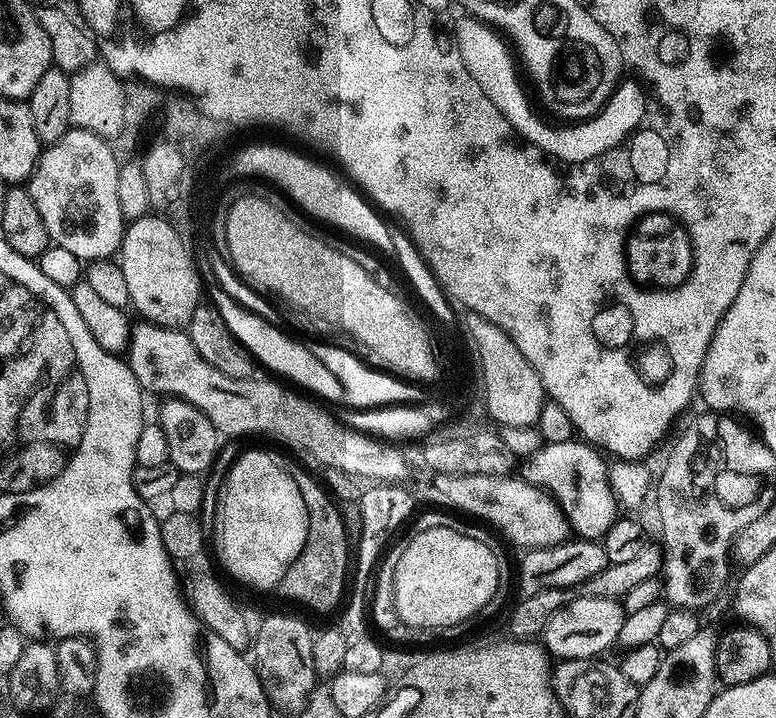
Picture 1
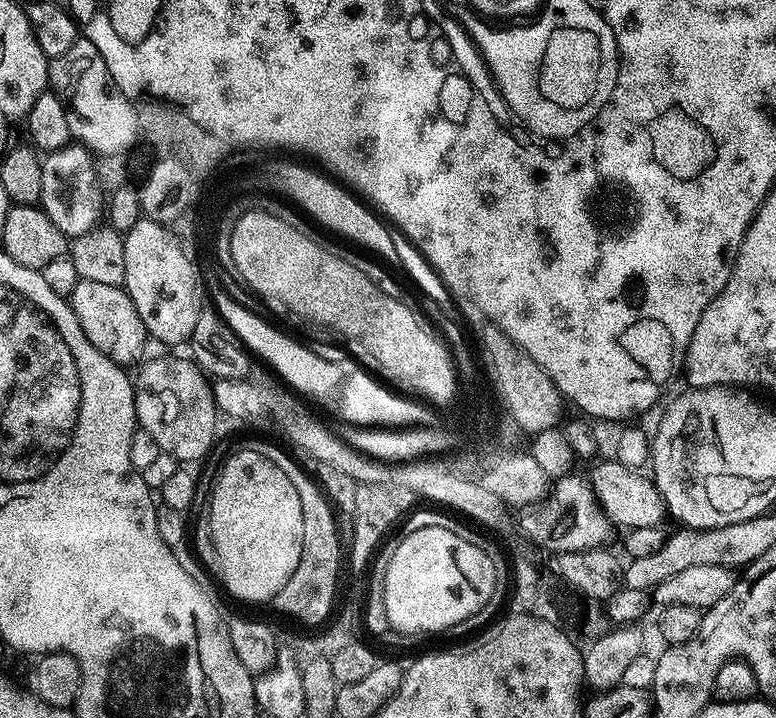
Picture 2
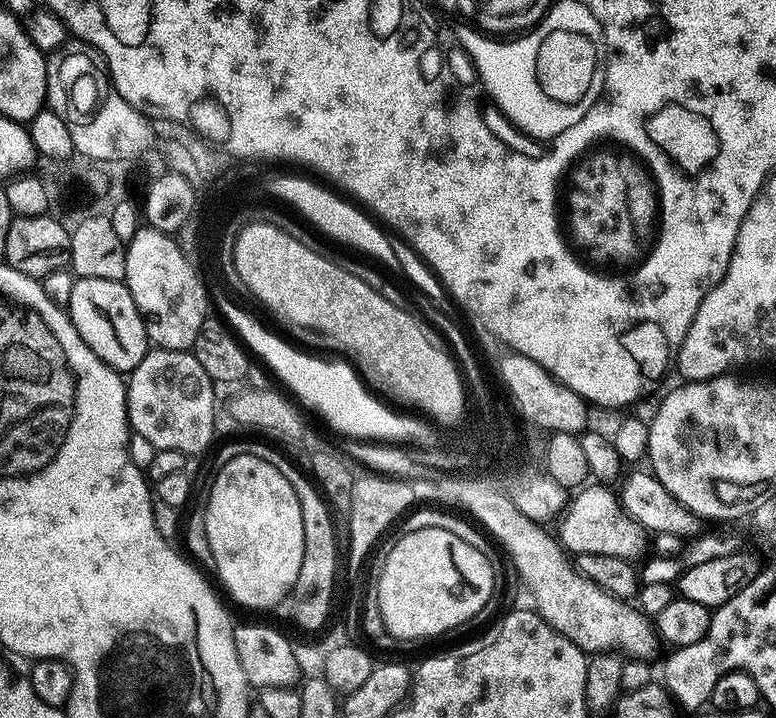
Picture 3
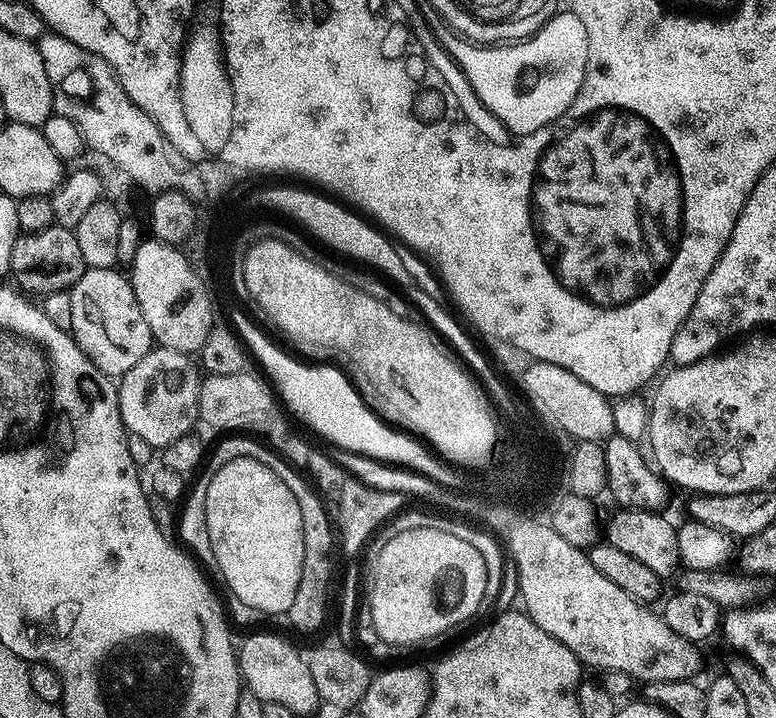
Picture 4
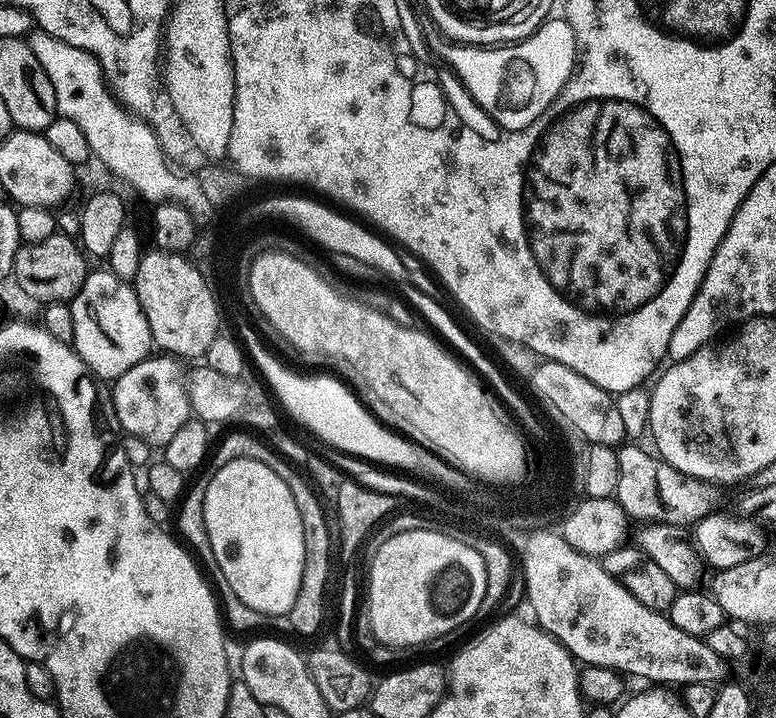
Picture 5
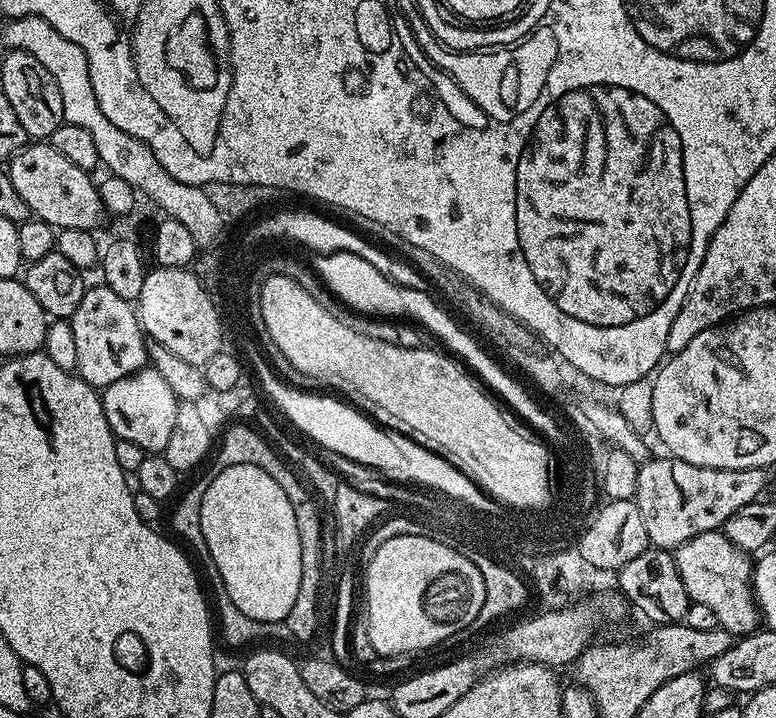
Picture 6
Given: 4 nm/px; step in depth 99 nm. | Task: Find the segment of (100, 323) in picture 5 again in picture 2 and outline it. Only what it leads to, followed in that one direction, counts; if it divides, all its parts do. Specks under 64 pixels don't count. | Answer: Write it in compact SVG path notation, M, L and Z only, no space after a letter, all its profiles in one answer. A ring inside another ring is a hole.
M80 279L74 286L70 303L86 338L90 338L93 346L102 350L106 358L115 364L129 366L143 354L144 340L146 341L144 323L142 318L138 318L138 310L134 310L134 302L123 287L101 286L98 282Z

